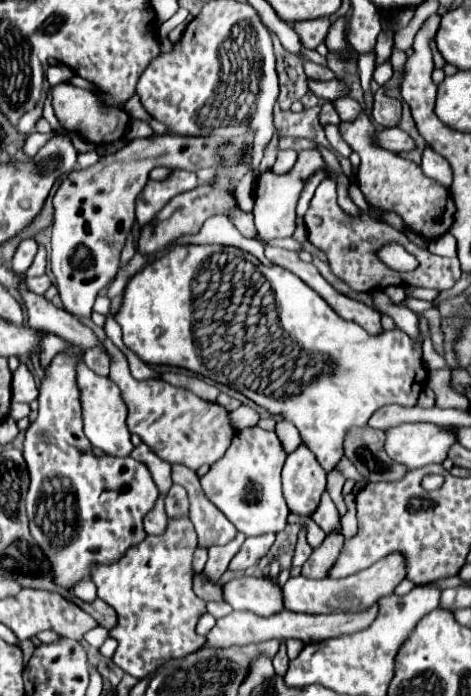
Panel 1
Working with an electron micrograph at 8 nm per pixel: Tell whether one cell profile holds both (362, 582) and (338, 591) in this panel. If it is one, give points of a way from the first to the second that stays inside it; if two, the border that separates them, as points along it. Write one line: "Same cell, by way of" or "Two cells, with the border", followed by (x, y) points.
Same cell, by way of (353, 591)

